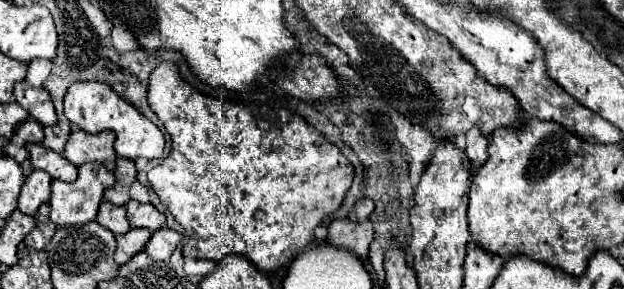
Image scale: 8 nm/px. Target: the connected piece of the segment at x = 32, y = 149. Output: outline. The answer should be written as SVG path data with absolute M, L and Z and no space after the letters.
M26 144L26 150L30 154L32 168L46 170L52 178L60 178L64 182L72 182L78 176L78 168L70 164L62 154L42 146L42 144Z

